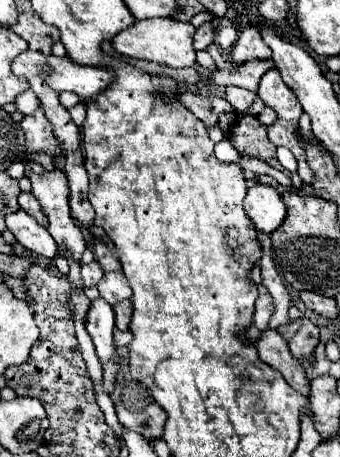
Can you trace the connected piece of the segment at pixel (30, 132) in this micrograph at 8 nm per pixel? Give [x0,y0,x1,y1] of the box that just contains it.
[21,108,61,156]

